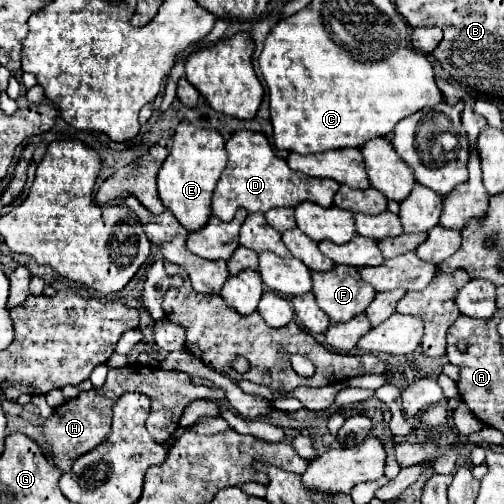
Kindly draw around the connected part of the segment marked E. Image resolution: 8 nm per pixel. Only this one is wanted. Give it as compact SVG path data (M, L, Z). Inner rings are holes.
M186 120L178 124L172 150L158 172L158 194L162 204L188 232L204 228L208 216L212 216L212 192L226 162L228 156L224 148L224 138L216 130L200 130Z

